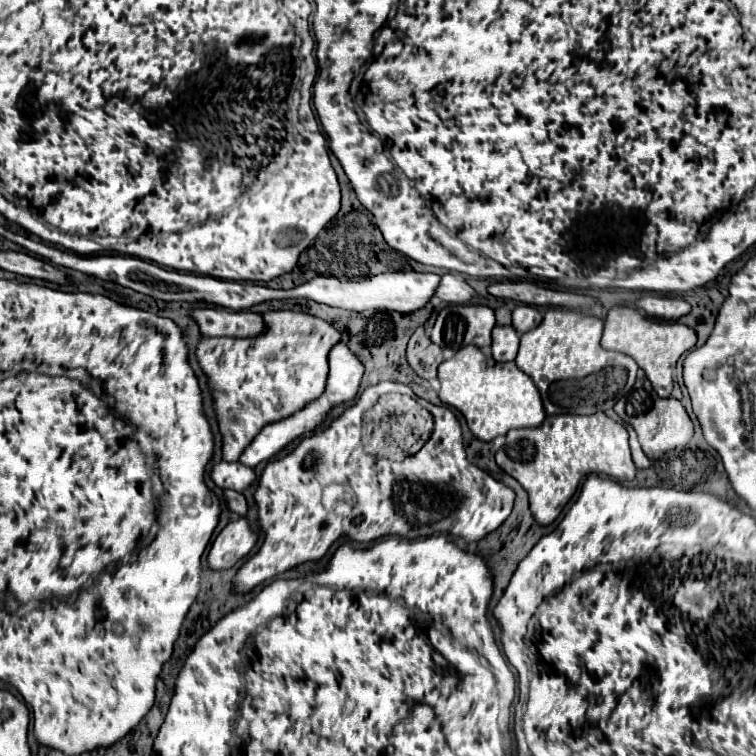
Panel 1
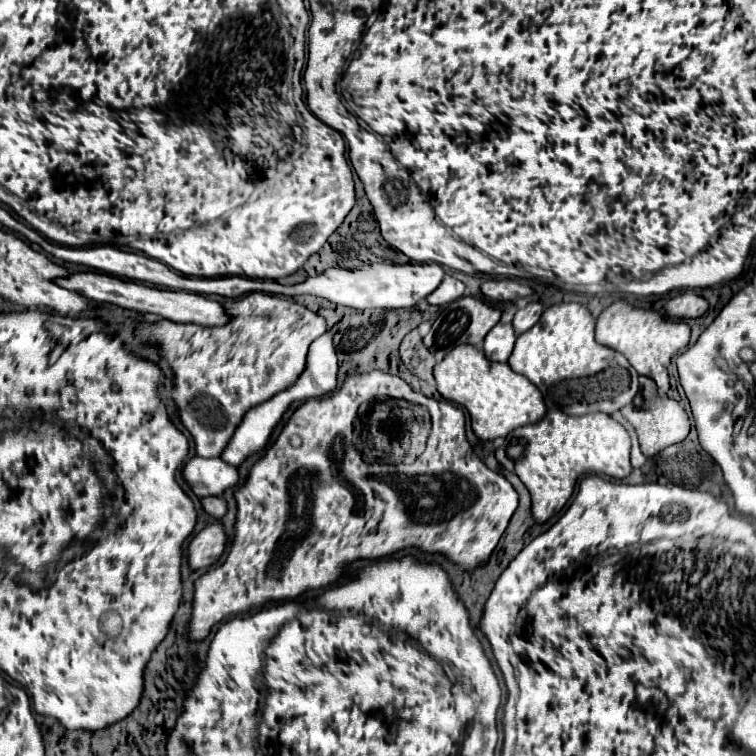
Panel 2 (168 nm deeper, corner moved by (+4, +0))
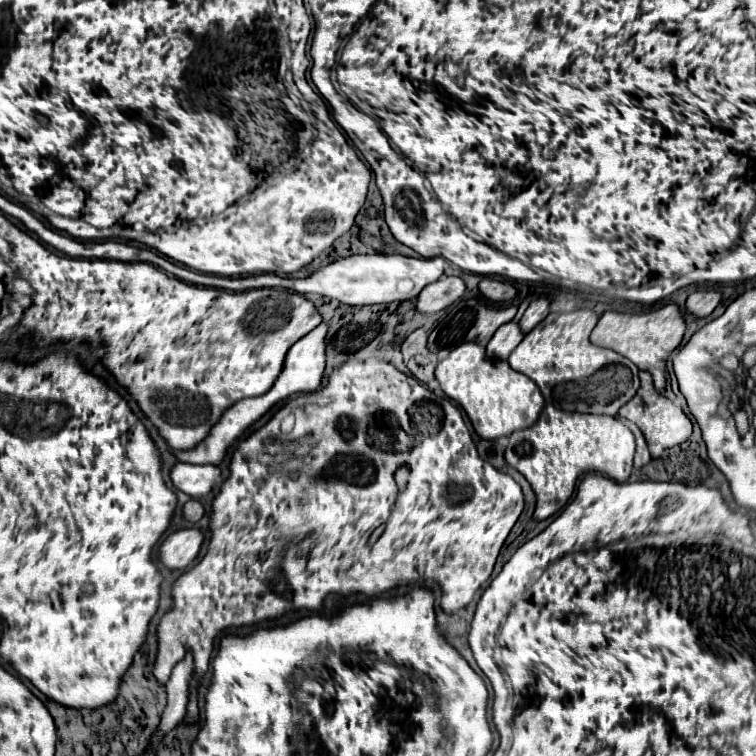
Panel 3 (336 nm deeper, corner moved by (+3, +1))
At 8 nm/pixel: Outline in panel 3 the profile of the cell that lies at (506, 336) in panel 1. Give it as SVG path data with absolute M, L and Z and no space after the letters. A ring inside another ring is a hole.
M510 321L506 325L502 325L502 329L498 329L494 333L494 337L490 339L488 347L486 347L486 355L490 359L500 359L500 361L506 361L510 357L510 353L514 351L514 347L522 341L524 333L520 331L518 323Z

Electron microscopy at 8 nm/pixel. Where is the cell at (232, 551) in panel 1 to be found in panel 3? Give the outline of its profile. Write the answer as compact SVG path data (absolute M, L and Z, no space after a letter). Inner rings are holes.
M180 529L172 533L160 547L160 559L168 569L186 569L194 563L204 543L200 529Z

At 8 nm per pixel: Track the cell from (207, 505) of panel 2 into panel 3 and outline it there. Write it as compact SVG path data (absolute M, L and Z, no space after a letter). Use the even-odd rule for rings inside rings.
M190 499L190 501L184 505L184 517L186 517L186 519L190 519L190 521L200 521L204 515L206 515L206 511L204 511L204 505L202 505L200 501Z

